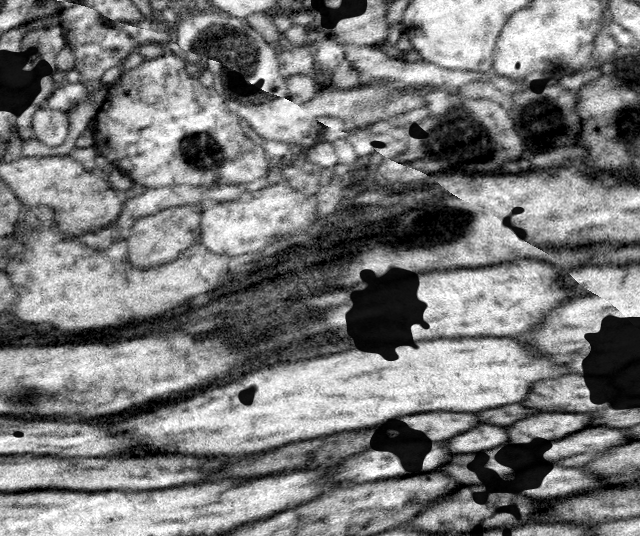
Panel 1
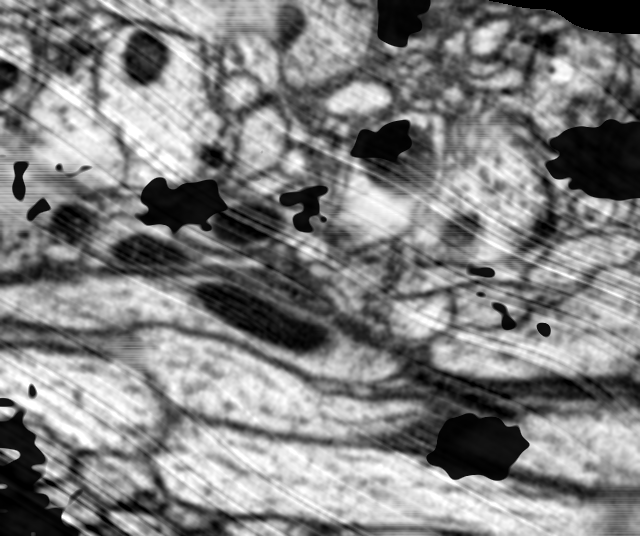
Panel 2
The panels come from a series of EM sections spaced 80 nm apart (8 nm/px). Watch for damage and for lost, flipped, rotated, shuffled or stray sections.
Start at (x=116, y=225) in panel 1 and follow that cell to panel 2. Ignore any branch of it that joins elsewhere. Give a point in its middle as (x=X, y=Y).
(x=426, y=280)

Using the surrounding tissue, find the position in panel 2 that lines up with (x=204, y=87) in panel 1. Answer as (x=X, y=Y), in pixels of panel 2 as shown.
(x=452, y=171)

